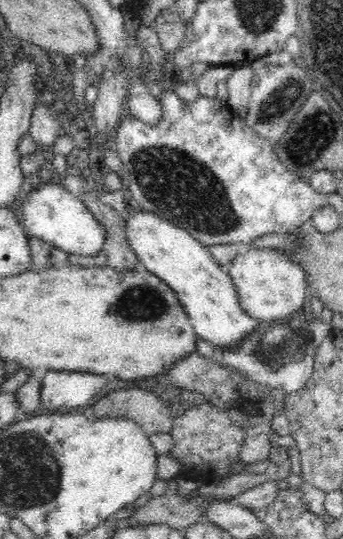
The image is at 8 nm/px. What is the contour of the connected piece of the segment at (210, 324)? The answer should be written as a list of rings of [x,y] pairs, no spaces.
[[[135,206],[126,209],[126,239],[131,250],[146,270],[171,287],[197,337],[215,348],[227,350],[251,332],[261,330],[262,323],[241,308],[233,281],[227,272],[221,270],[207,245],[152,212]]]

